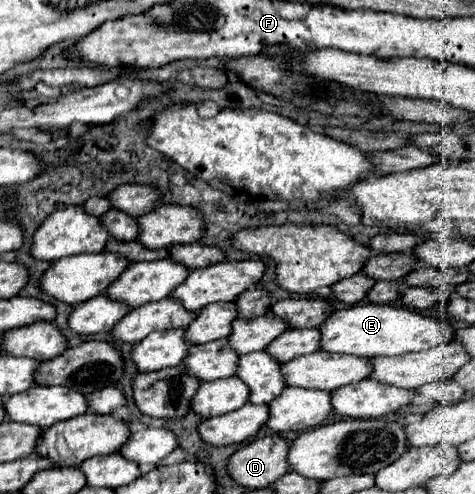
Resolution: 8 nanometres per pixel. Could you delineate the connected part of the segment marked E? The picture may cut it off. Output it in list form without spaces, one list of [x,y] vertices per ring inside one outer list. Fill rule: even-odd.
[[[358,304],[344,310],[336,310],[322,326],[322,350],[336,354],[354,354],[354,356],[396,356],[406,352],[430,350],[438,344],[450,342],[456,334],[454,326],[448,320],[420,314],[406,306],[390,304]]]

